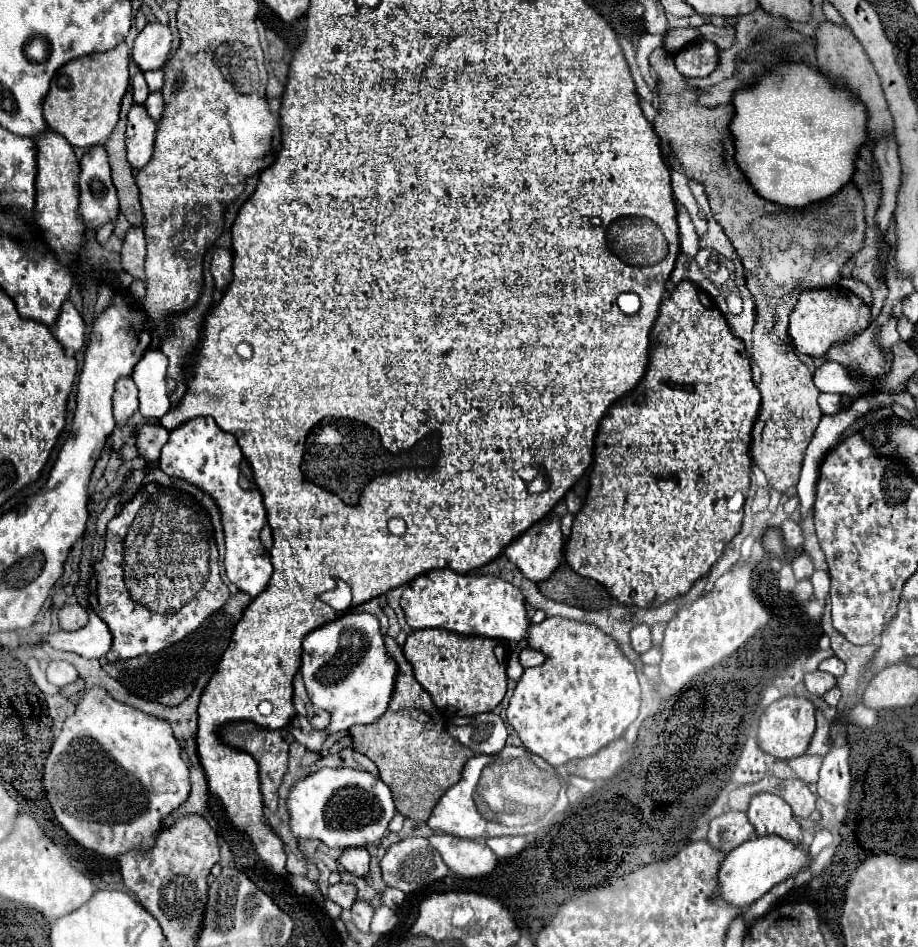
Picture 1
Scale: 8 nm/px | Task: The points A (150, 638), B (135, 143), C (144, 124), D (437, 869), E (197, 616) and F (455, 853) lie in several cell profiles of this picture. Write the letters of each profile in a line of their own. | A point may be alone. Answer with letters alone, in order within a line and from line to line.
A E
B C
D
F

